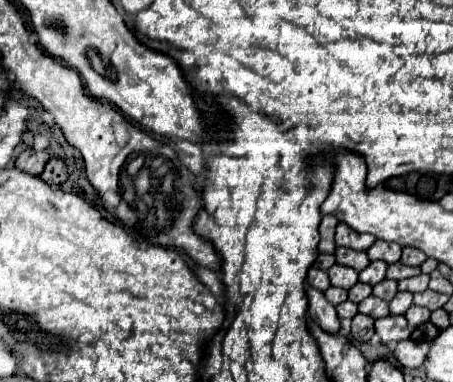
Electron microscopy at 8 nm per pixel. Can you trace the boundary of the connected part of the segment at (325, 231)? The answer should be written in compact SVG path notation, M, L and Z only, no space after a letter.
M332 214L322 216L320 222L320 244L318 244L318 252L334 252L334 228L336 228L338 220Z

